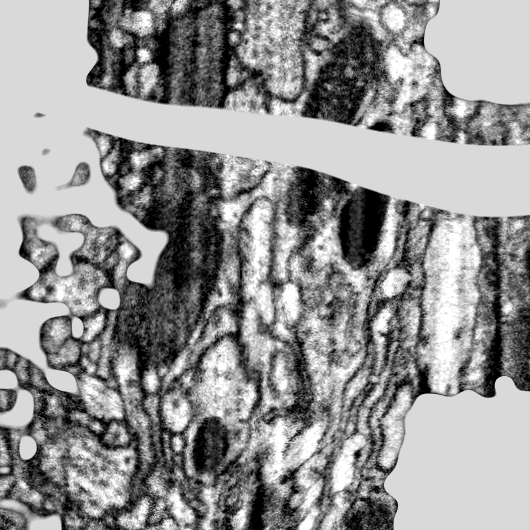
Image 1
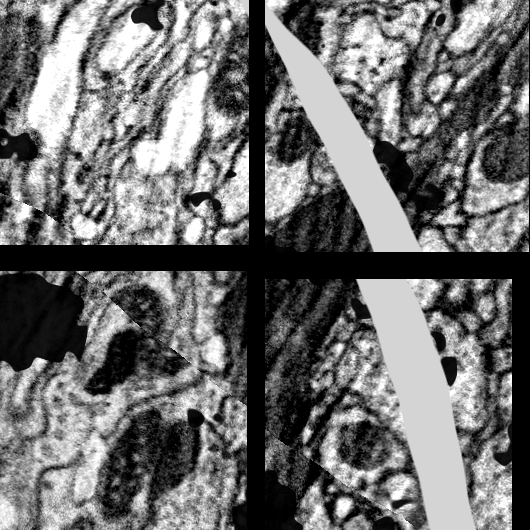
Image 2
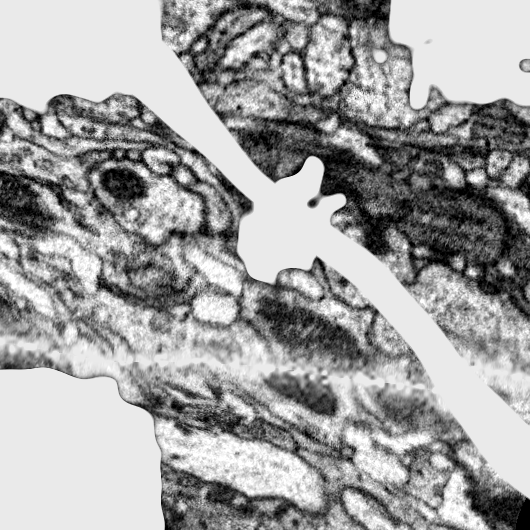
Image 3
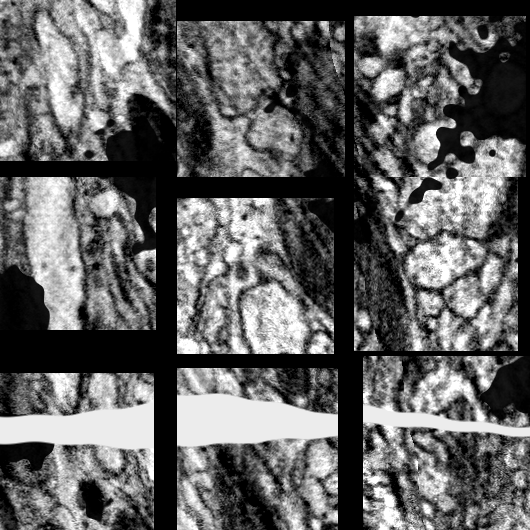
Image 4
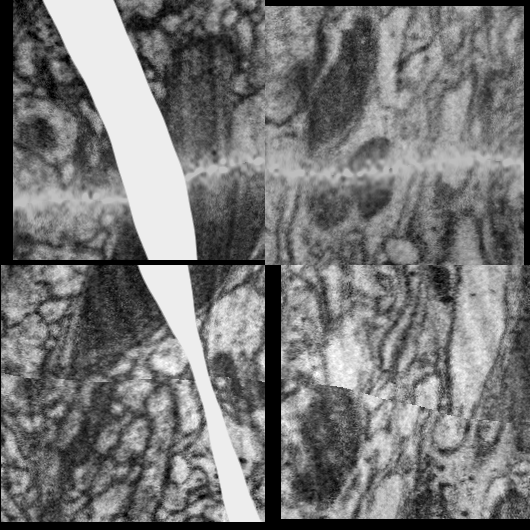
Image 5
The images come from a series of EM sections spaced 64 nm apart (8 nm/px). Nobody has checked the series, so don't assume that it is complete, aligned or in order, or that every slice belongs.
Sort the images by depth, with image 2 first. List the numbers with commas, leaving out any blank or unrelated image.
2, 5, 4, 1, 3

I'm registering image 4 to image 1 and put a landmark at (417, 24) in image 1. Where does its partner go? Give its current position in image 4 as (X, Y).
(110, 2)

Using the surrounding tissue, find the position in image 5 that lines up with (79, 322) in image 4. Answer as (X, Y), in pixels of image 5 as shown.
(455, 355)

